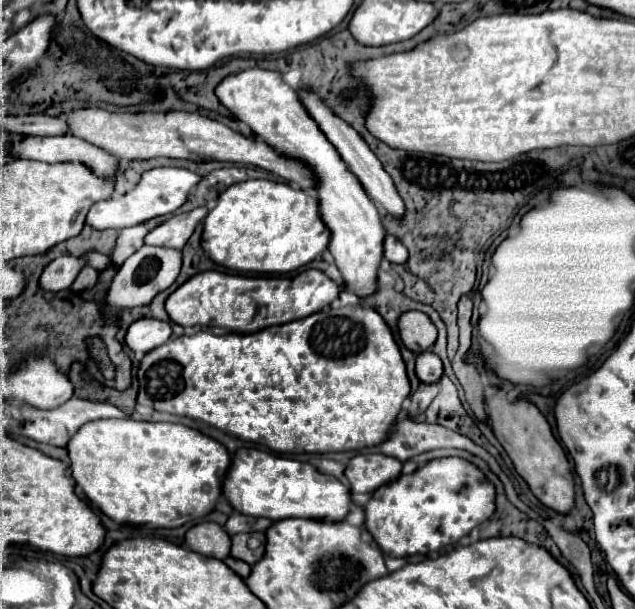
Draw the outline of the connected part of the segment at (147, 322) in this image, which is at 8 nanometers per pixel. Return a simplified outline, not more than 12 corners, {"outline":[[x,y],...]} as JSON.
{"outline":[[142,317],[128,327],[126,345],[144,355],[164,345],[170,323]]}

